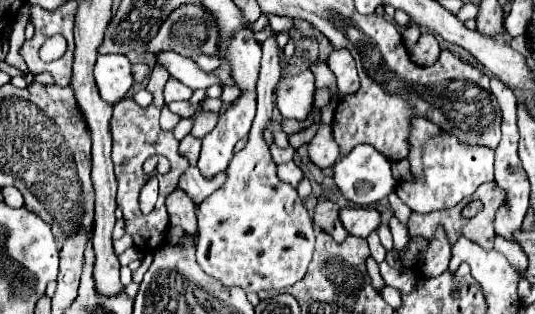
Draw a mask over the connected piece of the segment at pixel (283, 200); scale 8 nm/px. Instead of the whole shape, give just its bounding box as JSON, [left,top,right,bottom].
[196,39,314,293]

